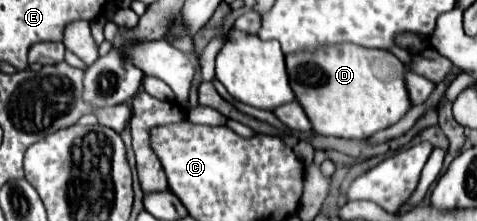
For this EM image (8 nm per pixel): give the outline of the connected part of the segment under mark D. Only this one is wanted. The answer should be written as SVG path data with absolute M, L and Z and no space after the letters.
M357 44L323 46L315 52L295 52L285 56L287 74L295 100L307 112L313 132L337 138L369 138L393 126L409 110L403 62L387 50L359 48Z

